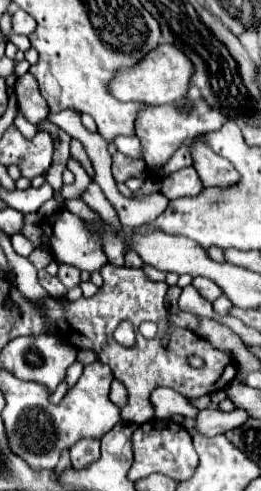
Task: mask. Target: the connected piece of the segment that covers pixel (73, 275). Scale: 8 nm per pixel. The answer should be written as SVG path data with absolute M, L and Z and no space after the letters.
M59 263L59 273L57 273L57 277L59 277L59 281L61 281L67 289L71 289L71 287L75 287L75 285L81 283L81 279L79 279L79 269L69 267L69 265L65 265L65 263Z

